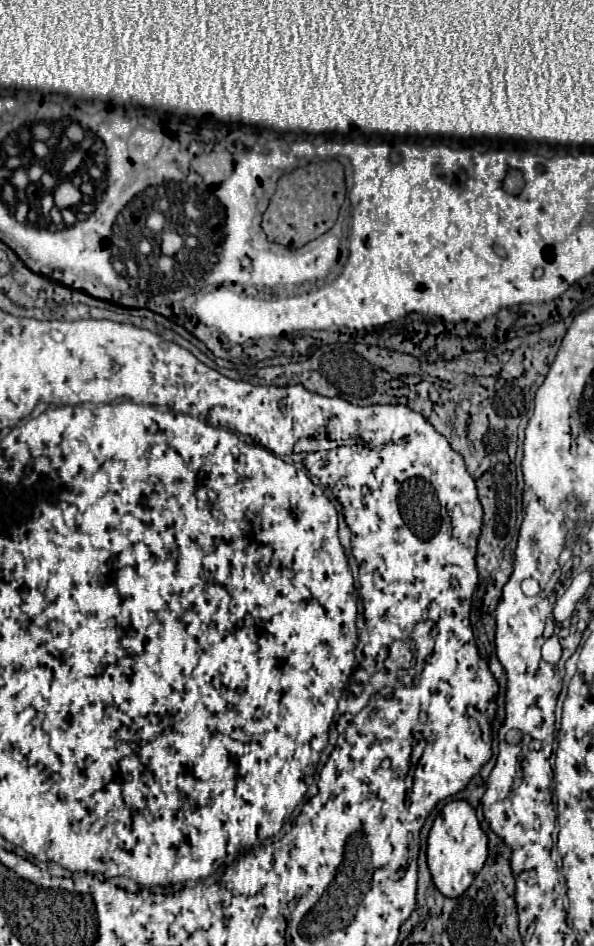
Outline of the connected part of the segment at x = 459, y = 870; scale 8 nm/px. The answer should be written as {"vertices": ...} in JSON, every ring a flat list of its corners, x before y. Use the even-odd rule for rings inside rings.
{"vertices":[[466,800,448,802,436,816,428,838,428,868,436,888,450,898,462,896,472,884,474,876,482,870,488,858,488,836,480,828,476,810]]}

